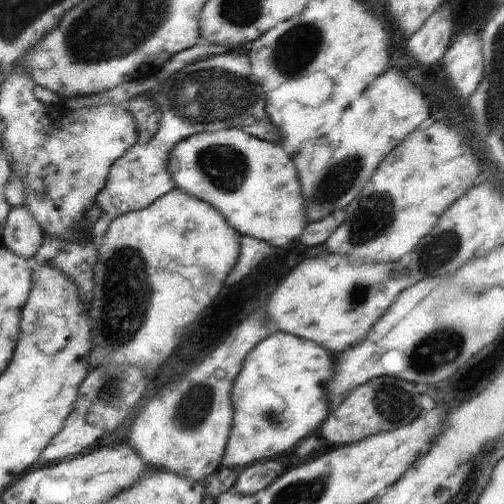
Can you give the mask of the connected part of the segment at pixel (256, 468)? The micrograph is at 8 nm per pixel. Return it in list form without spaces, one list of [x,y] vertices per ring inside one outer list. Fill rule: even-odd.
[[[274,458],[256,462],[239,470],[236,479],[236,492],[239,495],[253,496],[274,482],[284,472],[281,458]]]

